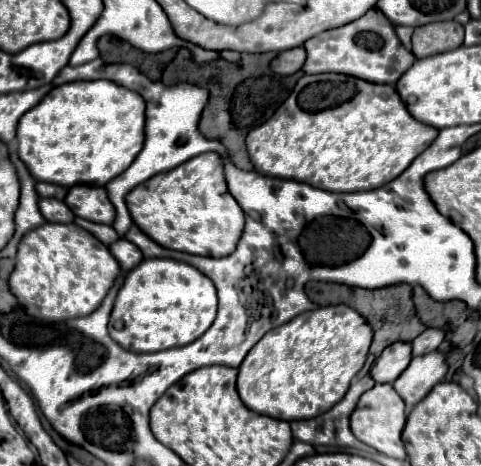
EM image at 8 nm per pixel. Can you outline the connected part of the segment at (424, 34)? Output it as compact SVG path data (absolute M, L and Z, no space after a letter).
M456 21L430 23L414 29L412 53L420 59L460 47L462 41L464 41L464 27L460 23Z

